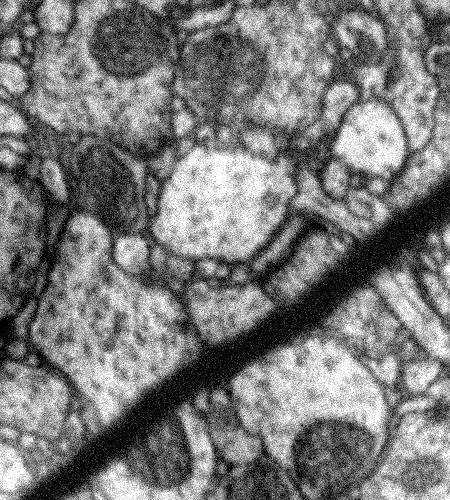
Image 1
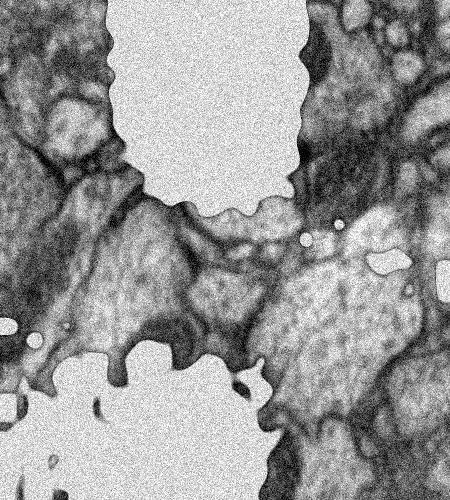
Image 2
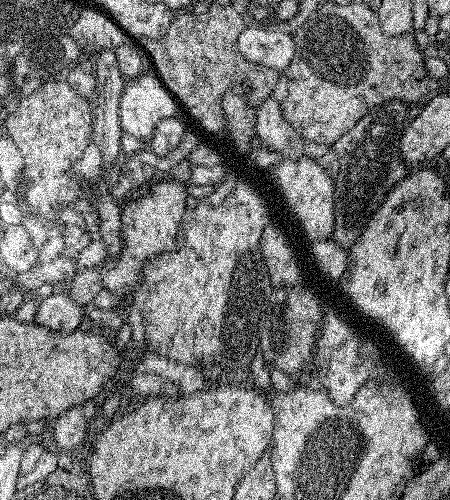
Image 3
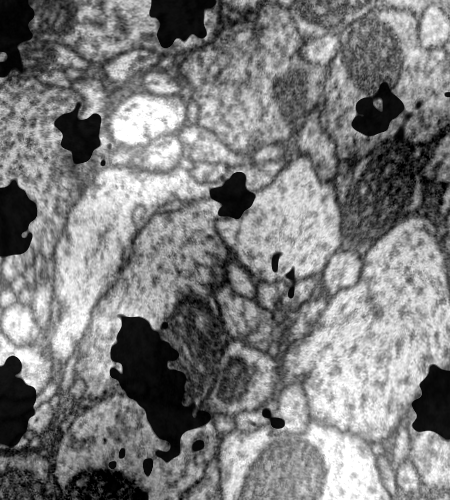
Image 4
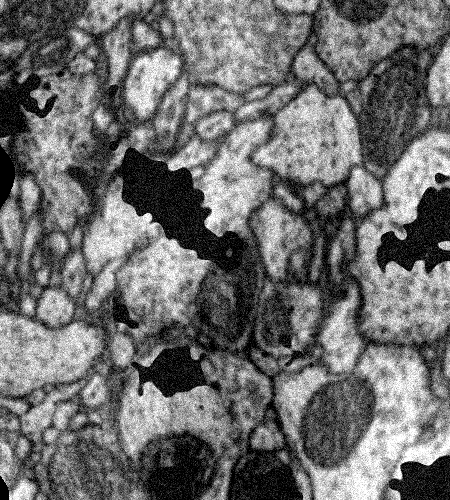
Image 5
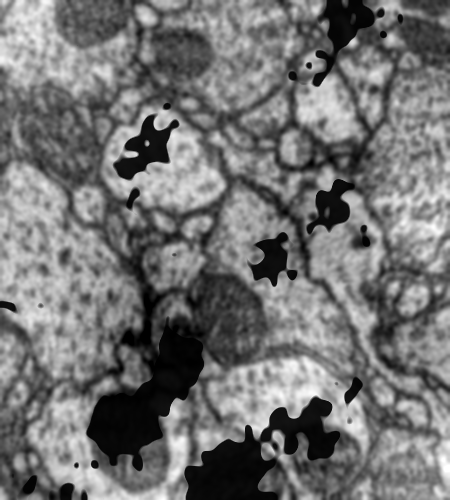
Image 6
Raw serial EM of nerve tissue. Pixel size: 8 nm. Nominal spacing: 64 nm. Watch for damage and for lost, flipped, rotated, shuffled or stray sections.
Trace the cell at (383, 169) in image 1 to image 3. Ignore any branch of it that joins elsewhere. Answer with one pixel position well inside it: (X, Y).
(140, 107)

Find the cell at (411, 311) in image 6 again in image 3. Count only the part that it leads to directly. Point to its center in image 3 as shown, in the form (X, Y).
(56, 312)

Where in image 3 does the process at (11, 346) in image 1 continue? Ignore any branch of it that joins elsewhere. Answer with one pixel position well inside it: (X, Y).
(447, 380)

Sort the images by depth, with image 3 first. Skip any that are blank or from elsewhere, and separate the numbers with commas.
3, 5, 4, 6, 2, 1

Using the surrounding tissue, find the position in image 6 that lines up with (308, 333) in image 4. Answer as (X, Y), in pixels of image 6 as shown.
(121, 268)

